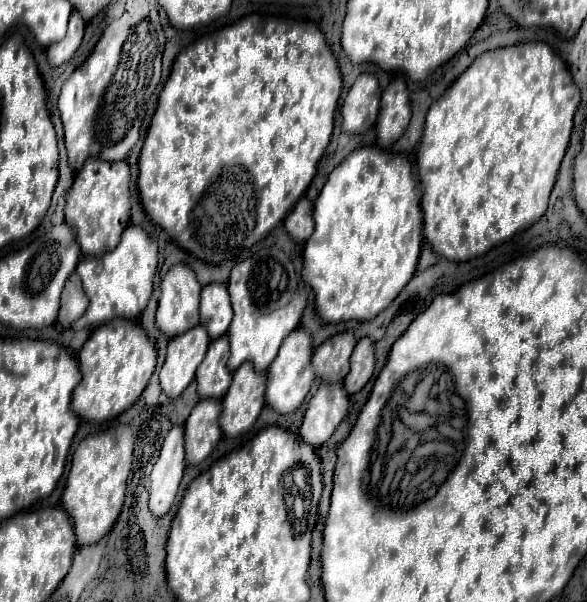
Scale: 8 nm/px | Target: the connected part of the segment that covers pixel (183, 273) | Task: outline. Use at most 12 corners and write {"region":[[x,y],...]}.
{"region":[[185,264],[161,282],[155,324],[167,338],[199,322],[201,284]]}

